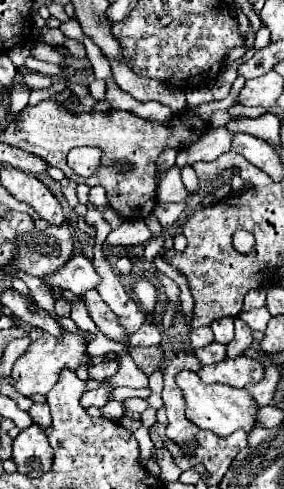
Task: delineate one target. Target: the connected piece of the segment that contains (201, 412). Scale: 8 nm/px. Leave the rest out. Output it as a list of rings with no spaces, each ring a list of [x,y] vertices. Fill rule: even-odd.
[[[181,371],[175,379],[187,401],[187,419],[199,429],[209,429],[219,437],[227,437],[237,429],[243,429],[247,433],[255,429],[259,407],[255,407],[255,401],[245,389],[235,389],[227,385],[207,385],[199,379],[197,373],[191,371]]]

